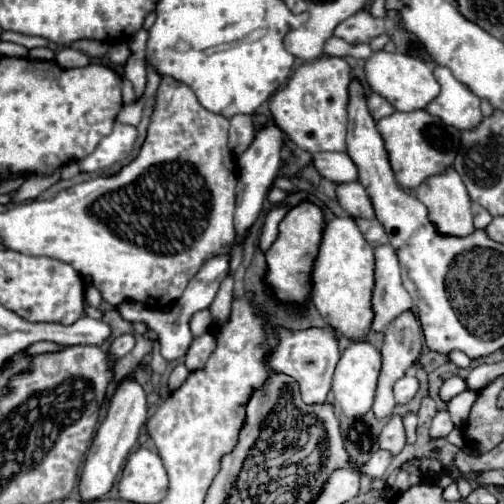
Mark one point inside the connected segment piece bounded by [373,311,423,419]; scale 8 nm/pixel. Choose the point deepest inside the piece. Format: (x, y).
(402, 344)

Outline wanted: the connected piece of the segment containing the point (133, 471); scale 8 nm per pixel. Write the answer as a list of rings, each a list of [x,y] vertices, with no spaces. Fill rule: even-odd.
[[[139,447],[127,459],[119,481],[119,495],[133,503],[159,503],[167,495],[169,477],[155,451]]]

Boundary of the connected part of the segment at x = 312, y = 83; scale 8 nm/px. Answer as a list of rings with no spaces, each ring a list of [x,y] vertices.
[[[327,55],[313,63],[299,65],[287,85],[269,99],[273,121],[303,151],[345,151],[351,79],[351,67],[343,57]]]

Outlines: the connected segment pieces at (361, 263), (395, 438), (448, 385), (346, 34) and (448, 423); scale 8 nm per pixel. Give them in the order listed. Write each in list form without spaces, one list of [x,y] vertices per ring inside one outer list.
[[[335,217],[327,221],[325,235],[321,239],[321,251],[317,253],[317,263],[313,263],[311,303],[321,313],[325,323],[335,327],[343,337],[361,339],[371,331],[373,269],[373,247],[365,241],[355,221],[351,217]]]
[[[391,415],[391,419],[387,421],[387,425],[383,427],[383,431],[379,435],[379,445],[381,445],[381,449],[391,451],[393,455],[397,455],[403,449],[403,445],[405,445],[405,427],[403,427],[401,415]]]
[[[453,375],[453,377],[449,377],[449,379],[443,381],[443,385],[441,385],[441,389],[439,389],[439,399],[445,401],[445,403],[449,403],[455,395],[459,395],[459,393],[465,391],[465,389],[467,389],[465,379],[459,377],[459,375]]]
[[[361,9],[335,29],[335,37],[345,39],[347,43],[369,43],[373,37],[385,33],[385,27],[385,19],[373,17],[367,9]]]
[[[439,411],[431,423],[431,429],[429,429],[429,437],[433,439],[439,439],[439,437],[447,437],[451,431],[453,431],[455,423],[451,421],[449,413],[447,411]]]

